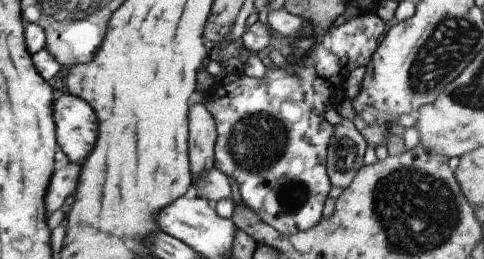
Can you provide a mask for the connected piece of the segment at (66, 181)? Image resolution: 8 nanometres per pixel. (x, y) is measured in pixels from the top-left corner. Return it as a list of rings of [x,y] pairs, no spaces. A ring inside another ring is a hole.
[[[68,163],[68,165],[60,167],[52,175],[48,191],[46,191],[46,211],[48,213],[52,213],[54,209],[58,209],[64,203],[64,199],[74,191],[76,179],[78,179],[78,171],[80,171],[78,165]]]

